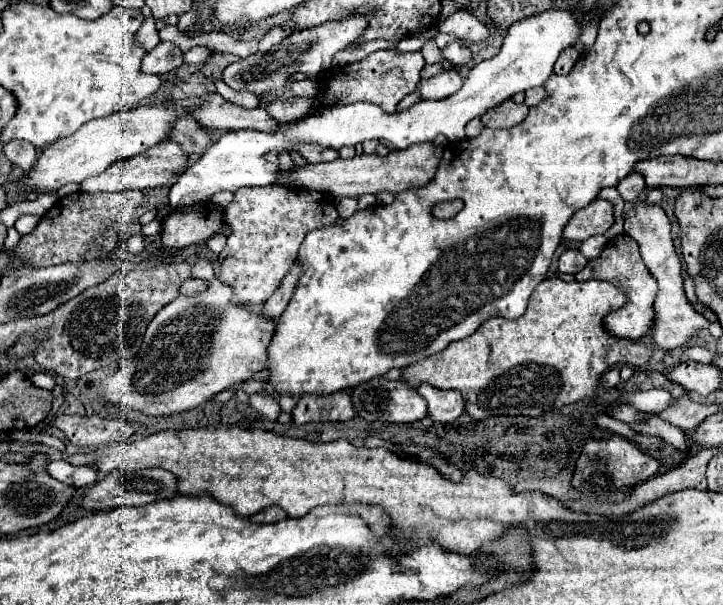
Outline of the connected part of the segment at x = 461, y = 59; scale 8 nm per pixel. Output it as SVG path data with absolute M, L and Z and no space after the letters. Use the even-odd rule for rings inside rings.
M456 39L456 41L448 43L448 45L442 49L442 57L448 59L452 65L462 67L462 65L472 57L472 53L470 53L470 49L468 49L462 41Z

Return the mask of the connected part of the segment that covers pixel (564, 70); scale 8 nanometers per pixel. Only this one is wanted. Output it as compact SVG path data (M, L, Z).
M574 47L564 49L564 51L560 53L556 65L554 65L554 73L556 73L556 75L568 75L570 69L574 67L574 63L578 61L578 57L580 57L580 53L578 53Z

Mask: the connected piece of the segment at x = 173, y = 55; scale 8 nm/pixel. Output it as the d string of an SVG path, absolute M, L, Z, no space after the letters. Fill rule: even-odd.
M160 41L150 53L144 55L142 71L144 73L166 75L166 73L176 71L182 63L184 63L182 49L172 41Z

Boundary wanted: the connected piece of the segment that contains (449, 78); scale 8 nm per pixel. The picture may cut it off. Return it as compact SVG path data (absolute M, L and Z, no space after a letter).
M456 67L452 69L444 69L442 73L420 81L418 85L418 93L422 95L422 99L444 99L454 95L464 83L464 77L460 75L460 71Z

